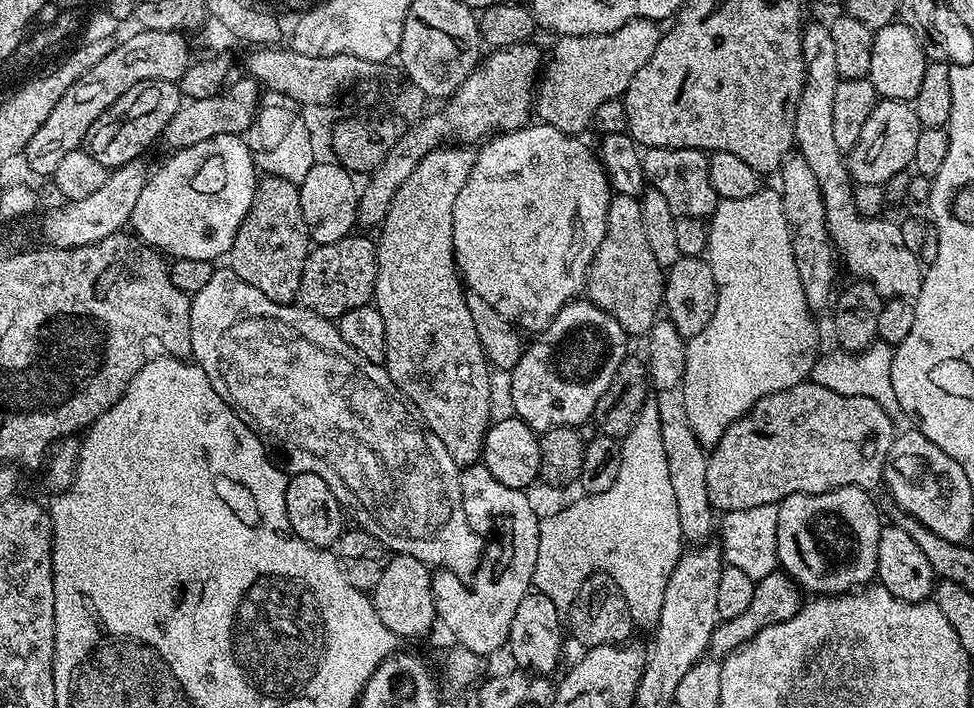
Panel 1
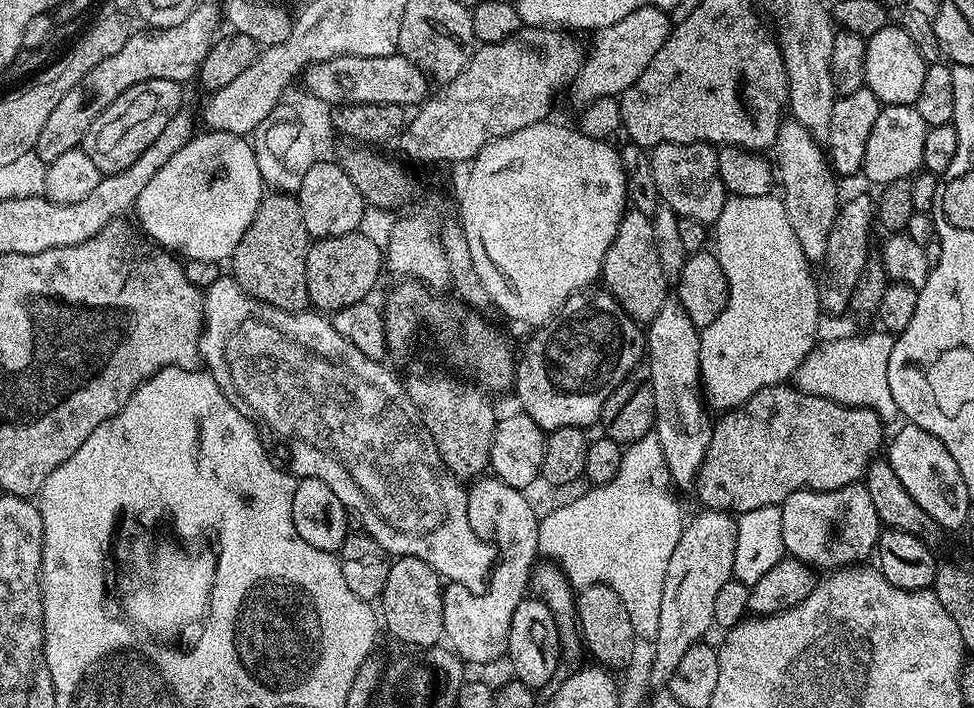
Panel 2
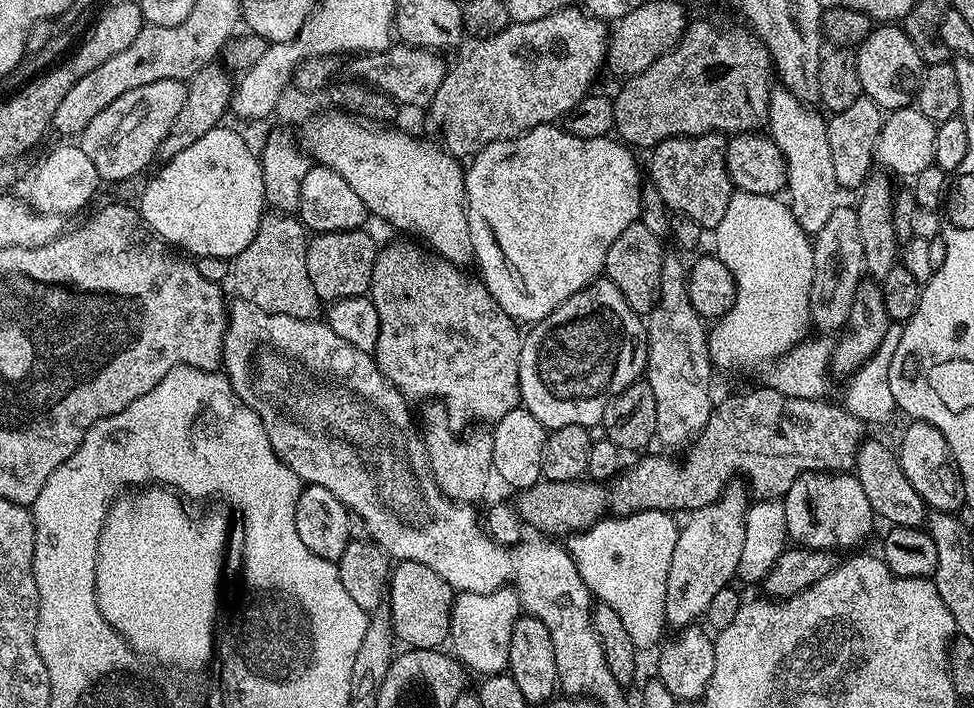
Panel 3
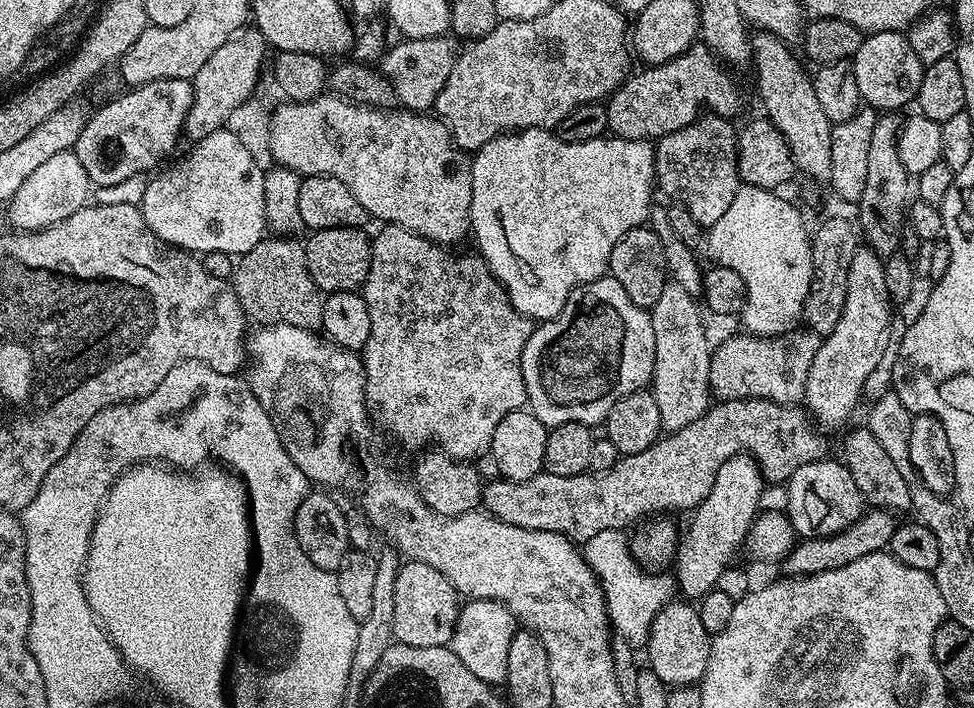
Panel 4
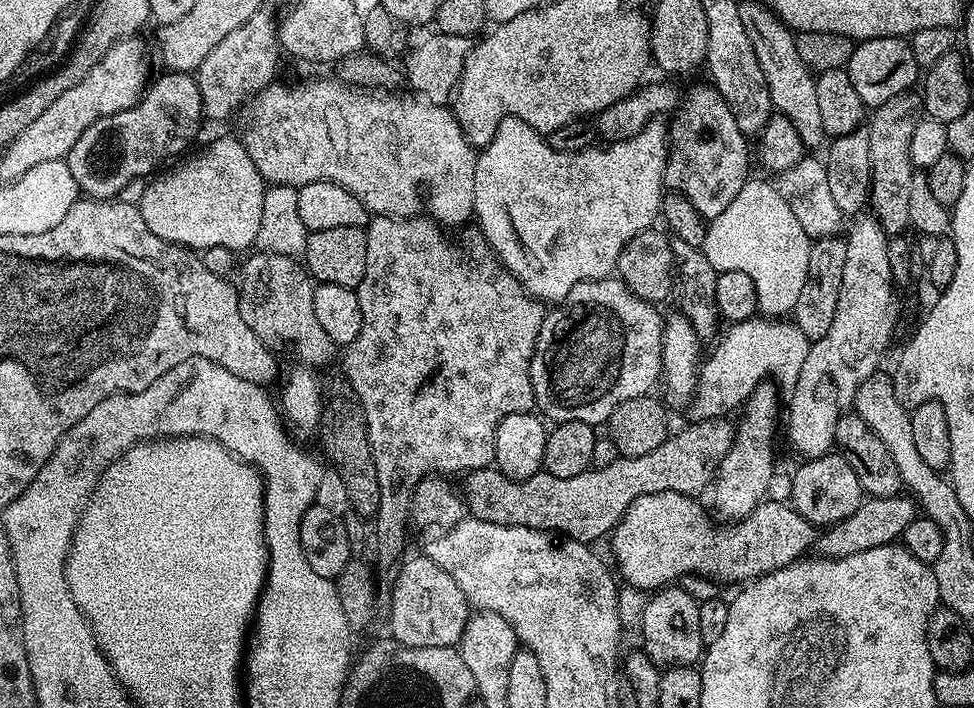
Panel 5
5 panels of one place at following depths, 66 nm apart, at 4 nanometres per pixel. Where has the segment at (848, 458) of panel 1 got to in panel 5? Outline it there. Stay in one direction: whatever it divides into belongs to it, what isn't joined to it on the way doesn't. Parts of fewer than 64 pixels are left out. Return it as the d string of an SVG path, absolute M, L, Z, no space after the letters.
M724 416L689 422L681 432L673 431L667 440L662 442L650 454L637 456L620 456L610 466L591 467L587 472L574 474L574 478L554 478L554 474L543 470L525 480L511 480L501 474L495 466L475 468L473 472L463 477L462 495L471 519L482 522L494 522L502 526L522 526L523 528L538 528L542 532L554 532L569 540L581 540L583 544L591 545L592 540L599 536L607 537L612 529L626 514L627 508L636 498L646 494L658 494L660 491L676 491L691 497L709 487L716 467L720 460L730 450L734 435L734 424Z

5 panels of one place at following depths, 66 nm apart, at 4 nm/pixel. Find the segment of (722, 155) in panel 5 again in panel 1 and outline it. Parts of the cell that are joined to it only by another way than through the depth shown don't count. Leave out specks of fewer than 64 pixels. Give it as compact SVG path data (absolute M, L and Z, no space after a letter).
M644 148L642 170L645 181L658 194L663 194L670 210L677 218L708 218L715 210L718 197L714 186L710 186L709 153L698 148Z

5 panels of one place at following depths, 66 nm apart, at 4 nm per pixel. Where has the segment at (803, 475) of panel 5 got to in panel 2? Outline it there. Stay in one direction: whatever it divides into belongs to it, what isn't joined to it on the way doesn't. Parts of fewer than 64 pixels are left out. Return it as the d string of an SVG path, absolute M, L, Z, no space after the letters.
M863 483L842 486L829 492L803 488L790 494L790 498L786 498L779 507L785 553L813 570L839 570L856 566L875 553L882 525L878 510L874 510L874 502L870 502L870 494Z

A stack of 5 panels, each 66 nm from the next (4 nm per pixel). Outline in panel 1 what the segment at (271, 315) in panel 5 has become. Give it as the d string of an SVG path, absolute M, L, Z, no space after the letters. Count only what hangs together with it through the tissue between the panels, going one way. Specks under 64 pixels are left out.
M261 175L256 182L254 198L238 234L226 257L227 267L232 269L242 282L262 290L266 298L279 304L293 303L300 295L302 266L310 251L306 230L306 218L302 218L300 189L294 182L277 176Z

